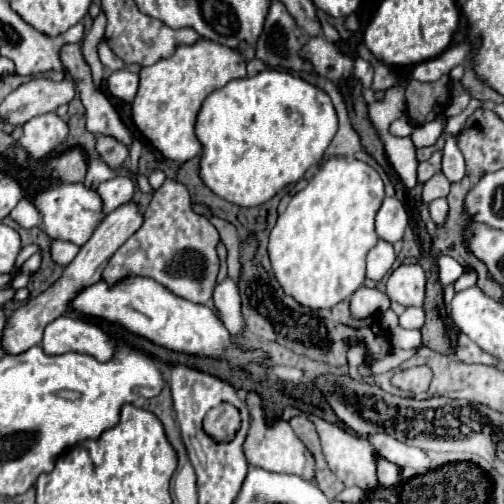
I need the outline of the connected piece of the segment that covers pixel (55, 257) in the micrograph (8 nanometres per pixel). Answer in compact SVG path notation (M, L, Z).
M51 240L51 260L55 262L55 264L59 264L59 266L67 266L67 264L71 264L73 262L73 258L77 256L77 252L79 252L79 246L77 244L71 244L71 242L67 242L67 240Z

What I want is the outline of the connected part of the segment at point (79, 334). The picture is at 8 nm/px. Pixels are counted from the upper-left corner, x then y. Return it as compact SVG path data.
M61 316L47 324L41 348L45 350L45 354L79 352L89 354L99 362L107 362L115 358L117 342L95 324Z

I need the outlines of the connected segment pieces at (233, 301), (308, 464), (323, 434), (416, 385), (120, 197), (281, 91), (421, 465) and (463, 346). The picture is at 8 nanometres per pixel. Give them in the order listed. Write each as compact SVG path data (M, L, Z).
M225 278L213 292L219 318L231 336L243 336L243 312L239 300L239 288L233 280Z
M247 392L245 402L247 402L249 414L251 414L247 440L243 444L243 452L245 452L247 462L251 466L259 466L259 468L265 468L271 472L287 472L287 474L297 474L301 478L313 480L313 456L305 448L305 444L295 436L289 422L275 420L273 424L267 424L265 412L261 408L261 396L257 392Z
M305 414L305 416L315 424L317 434L321 438L325 462L335 472L335 476L345 486L359 486L363 490L373 490L377 486L377 474L375 474L375 450L371 448L371 442L361 438L361 436L355 436L351 432L345 432L345 430L337 428L335 424L329 424L329 422L313 416L313 414Z
M415 366L415 368L409 368L409 370L403 370L403 372L397 372L393 378L391 378L391 384L401 388L401 390L411 390L415 394L419 392L425 392L431 384L431 368L427 366Z
M115 176L115 178L99 184L97 192L103 198L105 214L109 214L117 206L121 206L133 198L133 180L125 178L125 176Z
M263 70L253 78L231 80L223 88L211 92L199 110L195 132L203 146L199 160L199 176L203 184L219 198L237 206L259 206L285 186L299 182L307 168L321 160L337 132L337 114L329 96L309 82L287 72Z
M375 434L371 442L373 442L379 456L383 456L389 462L397 464L399 468L411 466L411 468L417 468L421 474L425 474L431 466L431 458L421 448L407 446L407 444L395 440L387 434Z
M463 332L457 336L457 346L455 346L455 358L469 362L469 364L497 364L497 360L483 352L471 338L467 338Z

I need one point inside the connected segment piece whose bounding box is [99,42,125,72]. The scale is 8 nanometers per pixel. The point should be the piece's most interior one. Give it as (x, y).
(108, 59)

